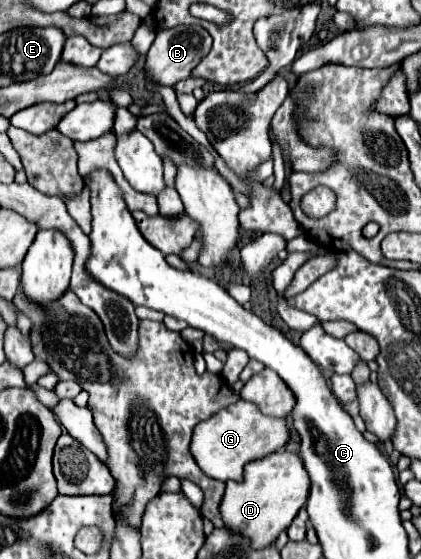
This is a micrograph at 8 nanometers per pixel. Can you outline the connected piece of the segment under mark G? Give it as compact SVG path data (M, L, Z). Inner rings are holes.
M237 400L235 404L219 410L209 420L201 420L191 438L191 454L203 472L213 480L243 480L243 468L247 462L265 458L267 454L273 454L275 450L283 448L287 442L287 426L285 418L269 418L259 412L257 406L253 406L247 400Z

